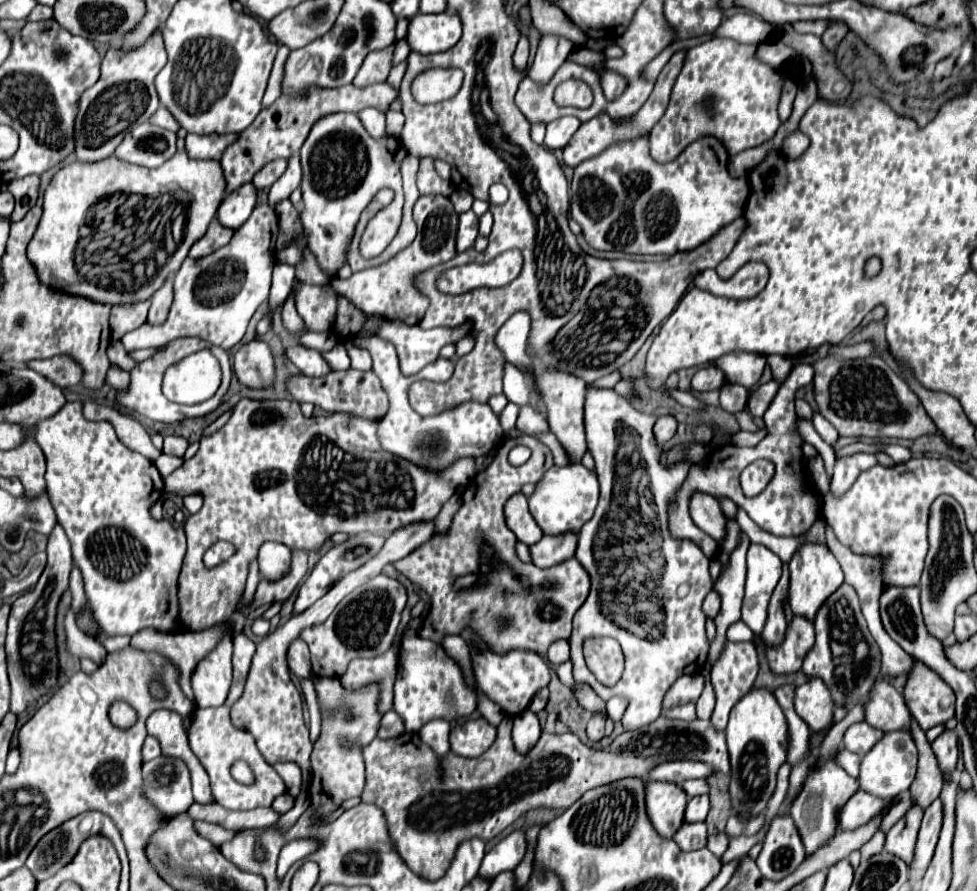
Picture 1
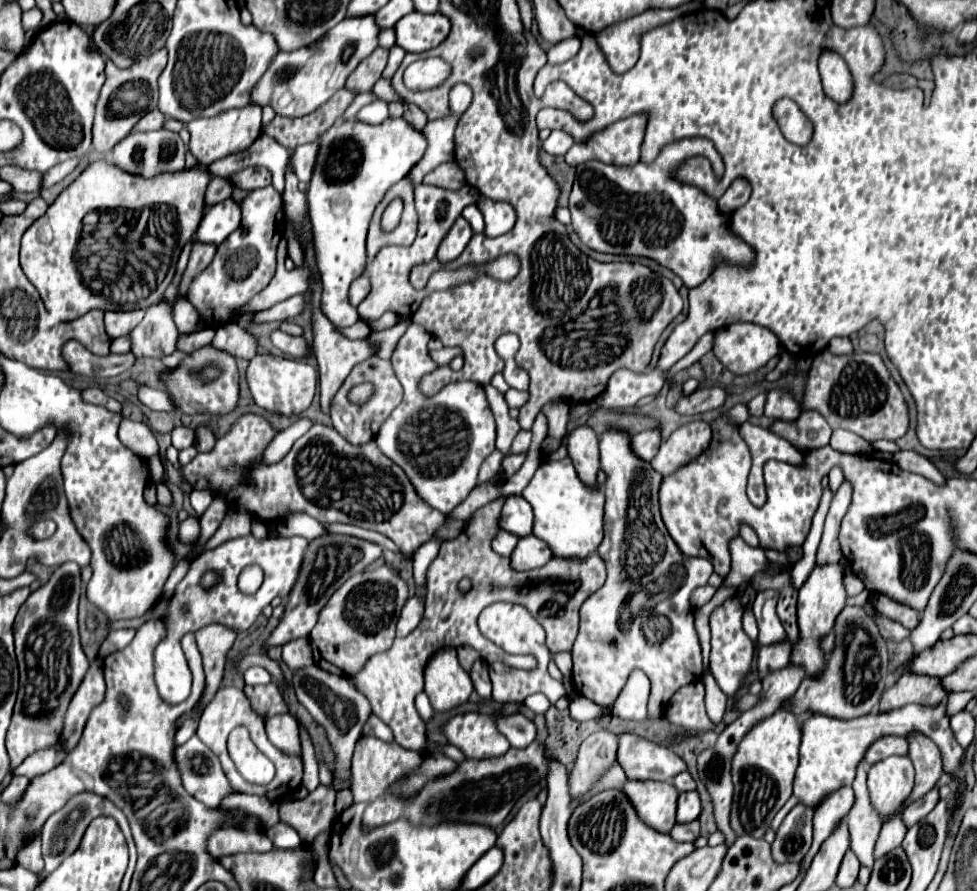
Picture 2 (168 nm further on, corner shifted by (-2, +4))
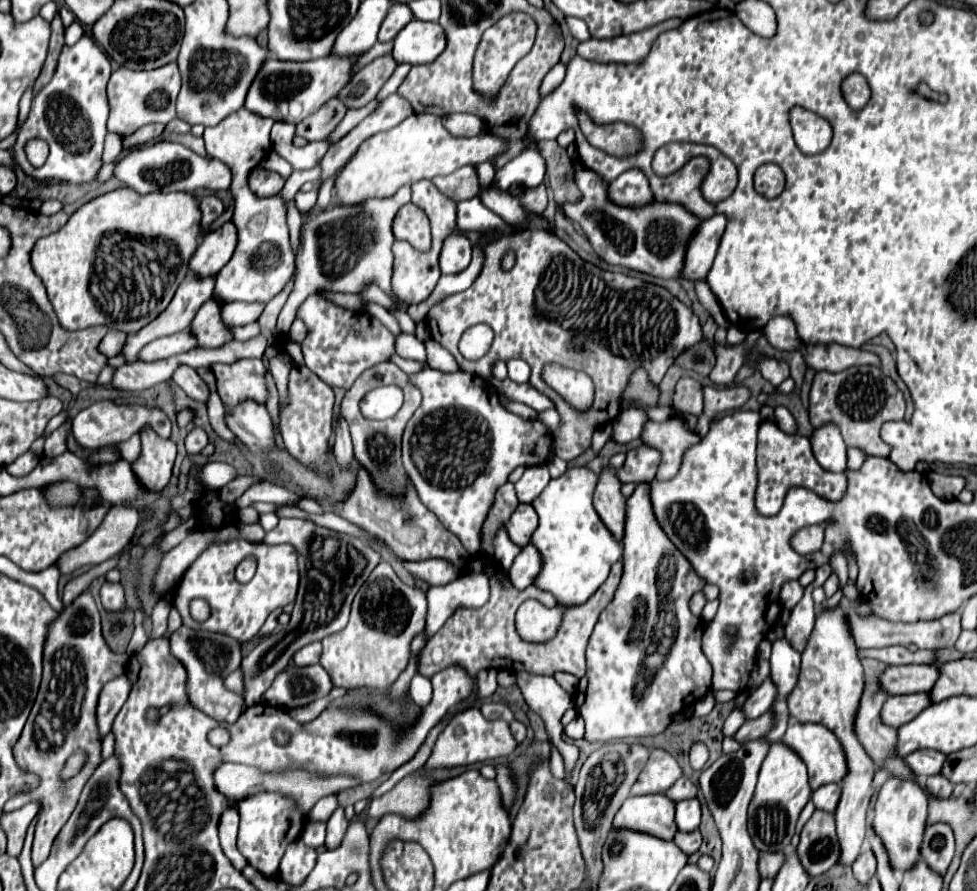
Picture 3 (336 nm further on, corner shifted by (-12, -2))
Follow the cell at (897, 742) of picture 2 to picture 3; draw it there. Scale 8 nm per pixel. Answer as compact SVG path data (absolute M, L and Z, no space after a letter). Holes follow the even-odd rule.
M925 749L925 751L915 751L905 757L907 765L913 769L915 775L919 777L929 777L933 773L941 773L941 767L945 763L945 753Z

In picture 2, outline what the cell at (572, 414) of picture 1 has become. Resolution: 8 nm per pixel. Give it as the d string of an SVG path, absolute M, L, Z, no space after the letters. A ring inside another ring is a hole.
M579 425L567 433L567 451L583 483L595 485L599 471L599 439L589 425Z

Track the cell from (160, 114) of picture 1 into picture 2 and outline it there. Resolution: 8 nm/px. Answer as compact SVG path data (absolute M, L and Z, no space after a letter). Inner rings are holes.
M153 109L151 113L147 113L137 125L135 125L135 131L153 131L153 129L161 129L165 125L167 117L159 111L159 109Z

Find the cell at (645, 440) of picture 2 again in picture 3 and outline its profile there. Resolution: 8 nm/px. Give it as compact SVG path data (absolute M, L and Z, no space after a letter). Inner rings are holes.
M641 445L627 453L625 465L617 471L617 477L621 483L649 483L655 479L659 461L661 453L657 449Z

